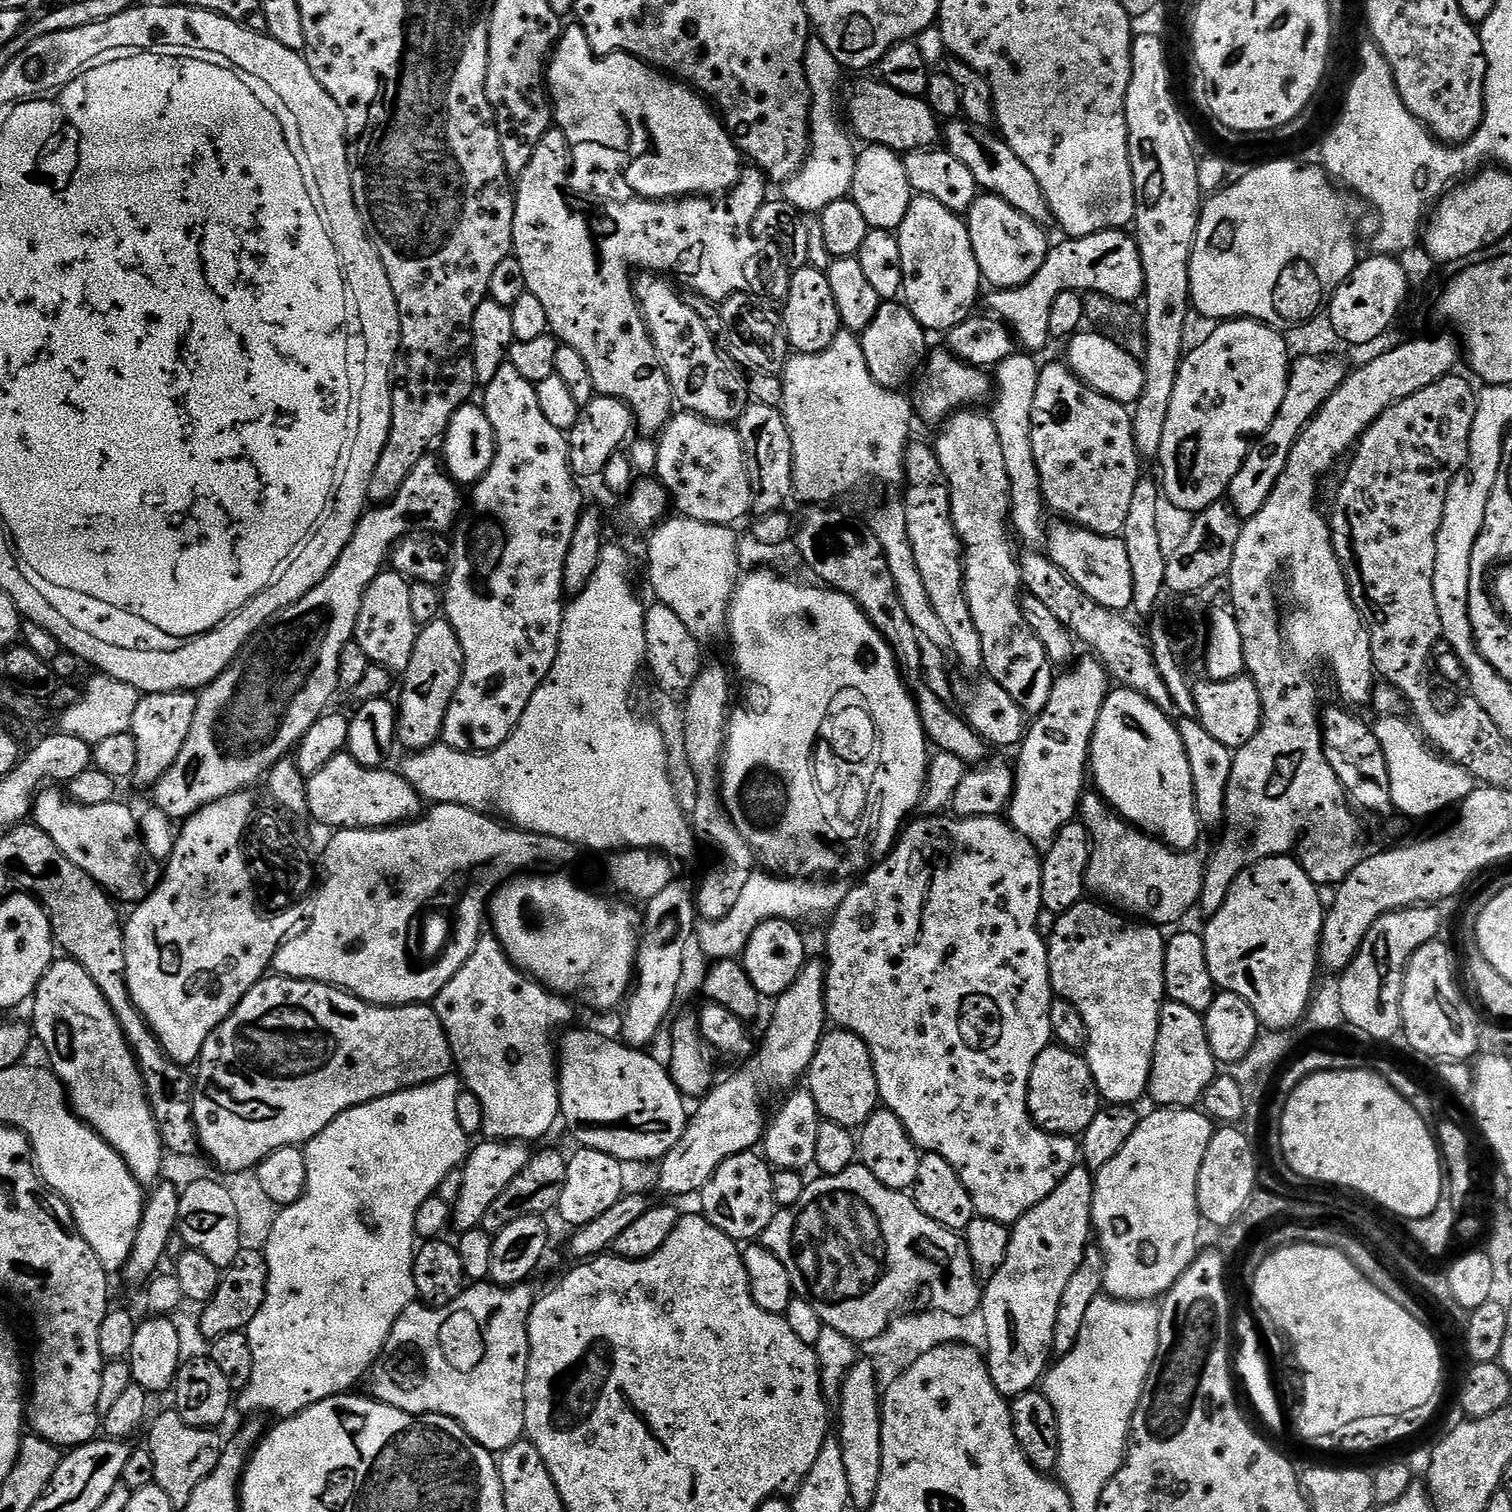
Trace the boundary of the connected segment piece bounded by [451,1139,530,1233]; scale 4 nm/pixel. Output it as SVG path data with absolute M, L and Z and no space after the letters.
M485 1139L484 1144L480 1144L471 1149L467 1160L462 1167L464 1177L462 1178L462 1190L458 1193L456 1203L452 1205L451 1227L457 1233L468 1232L472 1228L483 1225L486 1218L486 1210L490 1210L491 1204L497 1200L498 1194L522 1174L522 1170L528 1165L530 1159L529 1145L524 1142L501 1142L499 1140Z

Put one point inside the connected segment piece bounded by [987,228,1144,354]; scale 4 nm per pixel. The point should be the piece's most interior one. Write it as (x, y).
(1109, 263)

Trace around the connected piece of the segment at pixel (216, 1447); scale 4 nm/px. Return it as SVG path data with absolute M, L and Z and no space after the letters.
M174 1410L164 1412L147 1429L146 1446L150 1454L154 1454L154 1478L156 1484L170 1498L170 1502L178 1510L182 1510L190 1502L190 1494L218 1466L222 1451L222 1439L219 1431L211 1428L195 1428L186 1423Z

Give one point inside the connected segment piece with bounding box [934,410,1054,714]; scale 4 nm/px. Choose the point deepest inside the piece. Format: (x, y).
(968, 447)

